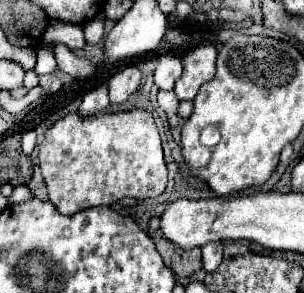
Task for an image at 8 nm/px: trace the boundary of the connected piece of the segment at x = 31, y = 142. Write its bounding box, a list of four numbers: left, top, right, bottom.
[21,131,37,155]

